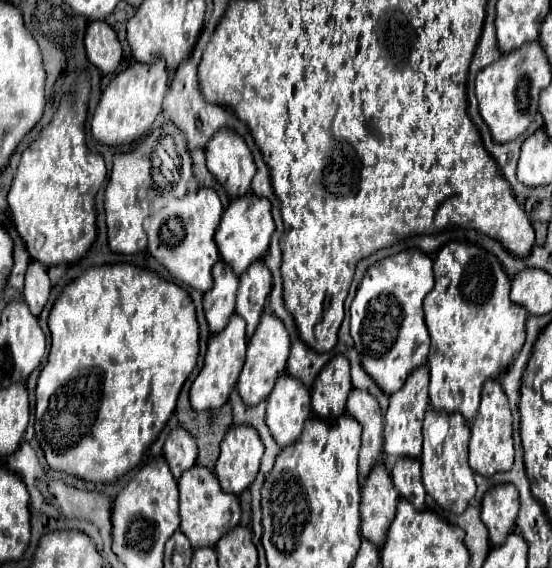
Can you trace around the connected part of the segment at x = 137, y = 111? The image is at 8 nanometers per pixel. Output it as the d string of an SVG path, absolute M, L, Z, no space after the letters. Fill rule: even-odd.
M155 60L153 64L135 62L129 68L113 76L109 86L103 90L101 100L91 118L91 134L97 144L117 146L139 140L149 132L155 116L161 112L161 102L169 84L169 74L165 60Z

